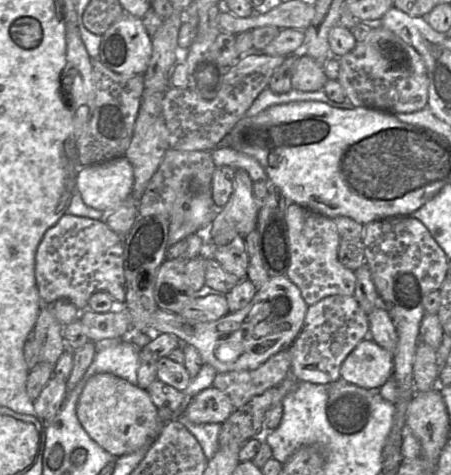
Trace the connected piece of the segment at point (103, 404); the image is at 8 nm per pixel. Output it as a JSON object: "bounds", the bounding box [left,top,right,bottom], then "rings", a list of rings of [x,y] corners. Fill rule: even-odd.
{"bounds":[76,373,165,458],"rings":[[[111,373],[92,376],[83,388],[76,406],[77,417],[85,431],[116,458],[153,443],[165,425],[147,389],[142,389]]]}

